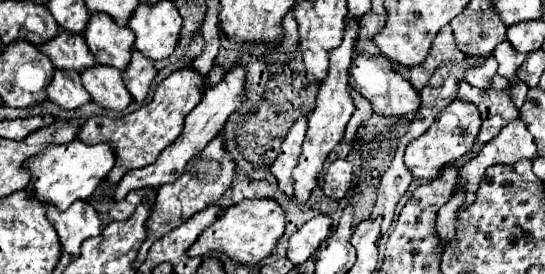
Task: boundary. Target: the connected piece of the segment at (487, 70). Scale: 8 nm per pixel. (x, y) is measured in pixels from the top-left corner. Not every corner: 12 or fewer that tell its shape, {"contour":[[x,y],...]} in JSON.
{"contour":[[496,58],[466,72],[470,86],[488,90],[498,70]]}

